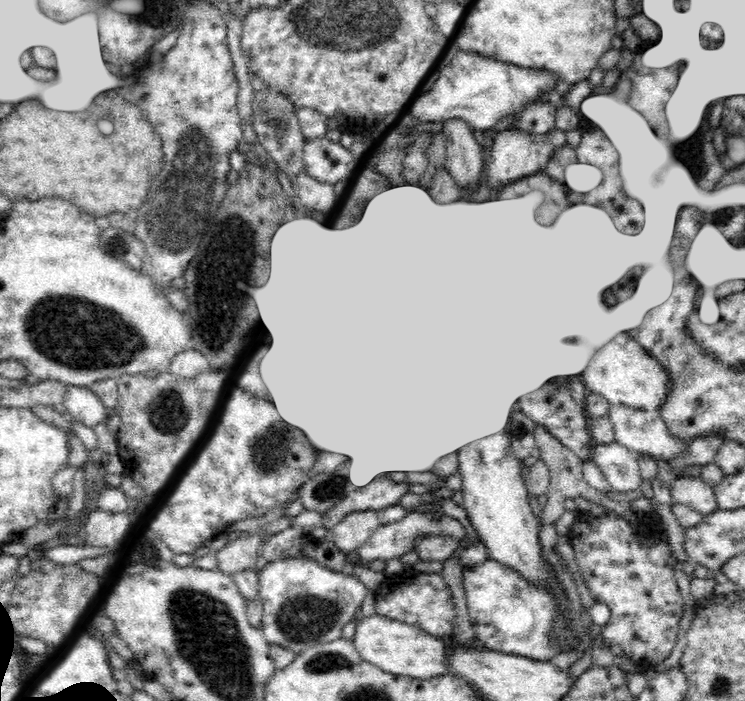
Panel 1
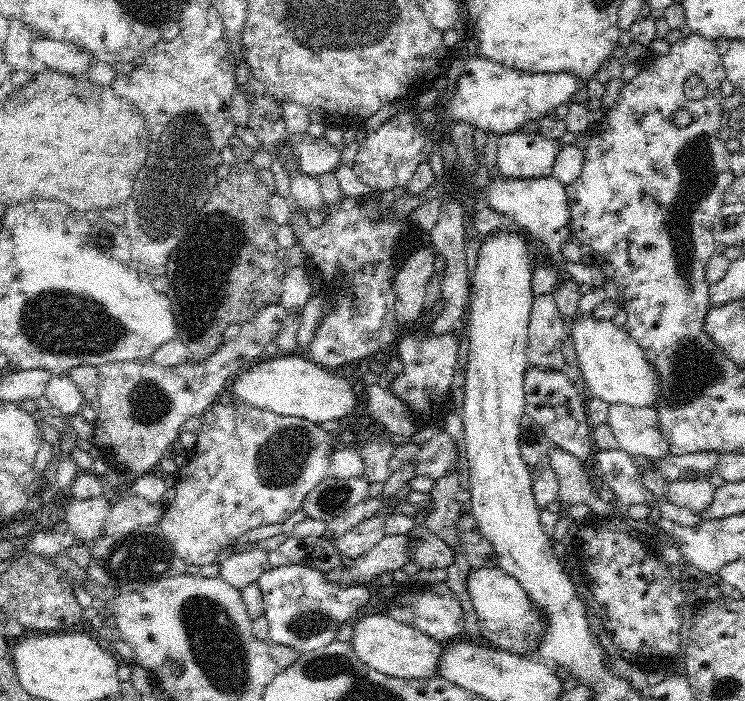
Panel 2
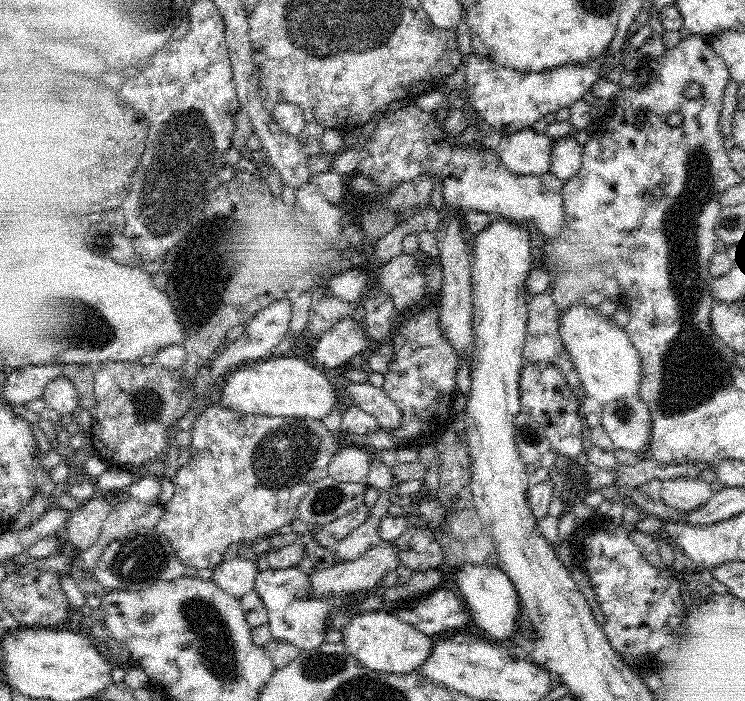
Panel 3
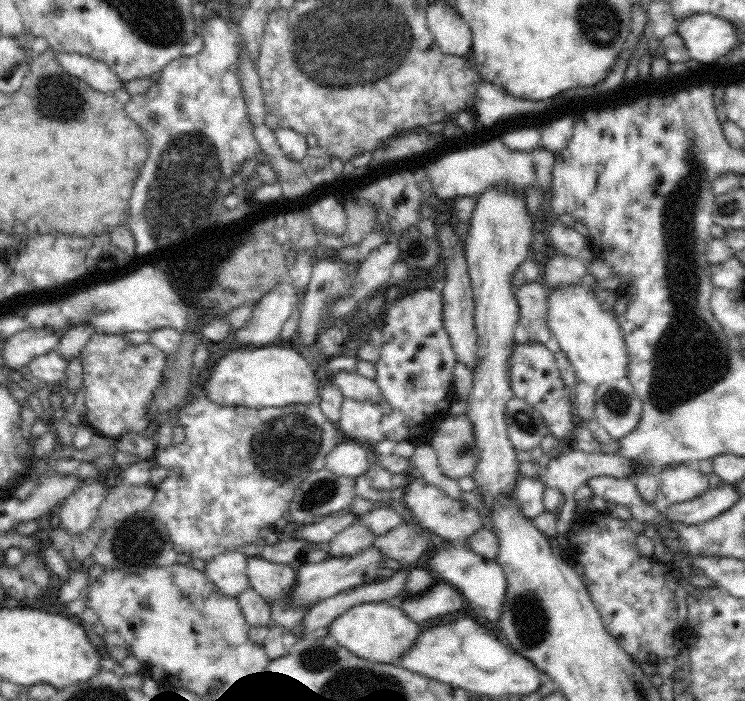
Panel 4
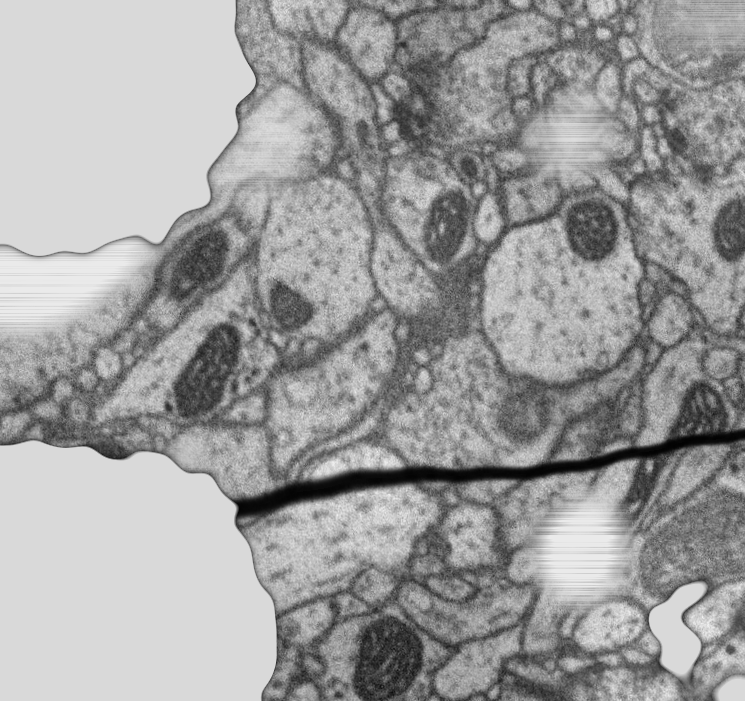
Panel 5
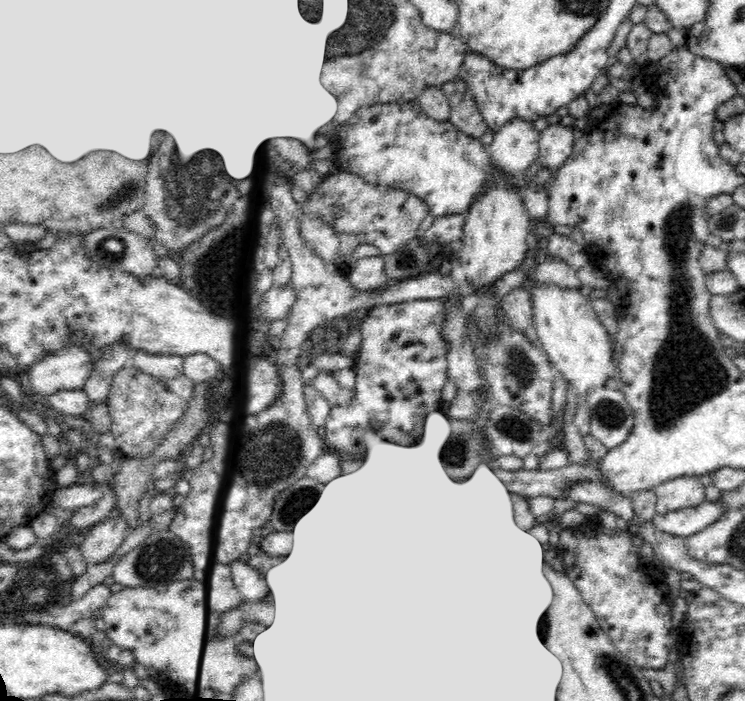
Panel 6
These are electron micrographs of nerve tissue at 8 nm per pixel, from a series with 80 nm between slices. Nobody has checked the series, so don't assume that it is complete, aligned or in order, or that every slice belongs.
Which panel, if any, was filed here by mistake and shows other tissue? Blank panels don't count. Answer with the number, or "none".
5

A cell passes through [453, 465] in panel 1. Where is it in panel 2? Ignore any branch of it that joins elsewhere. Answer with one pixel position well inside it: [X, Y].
[435, 458]

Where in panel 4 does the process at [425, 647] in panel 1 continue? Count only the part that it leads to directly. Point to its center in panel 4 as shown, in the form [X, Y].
[379, 633]

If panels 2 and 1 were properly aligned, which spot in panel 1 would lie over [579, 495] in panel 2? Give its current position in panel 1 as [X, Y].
[572, 490]

